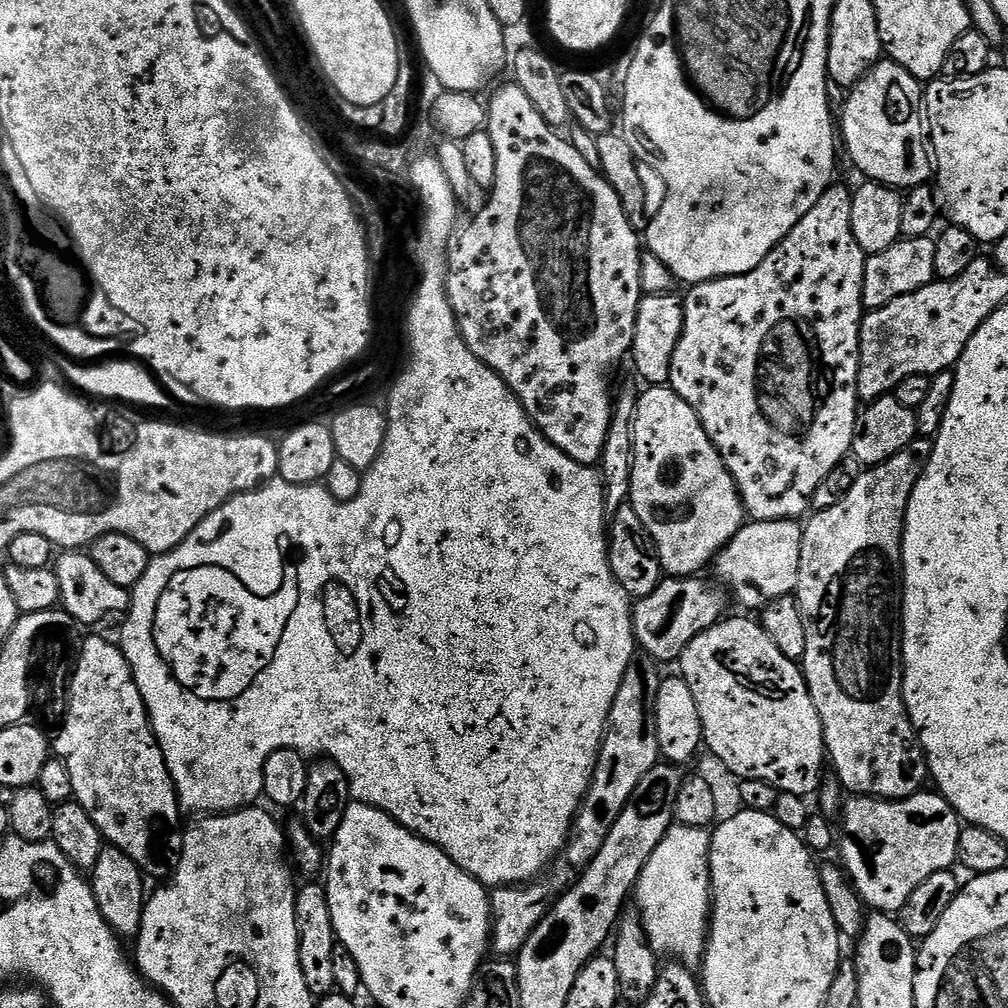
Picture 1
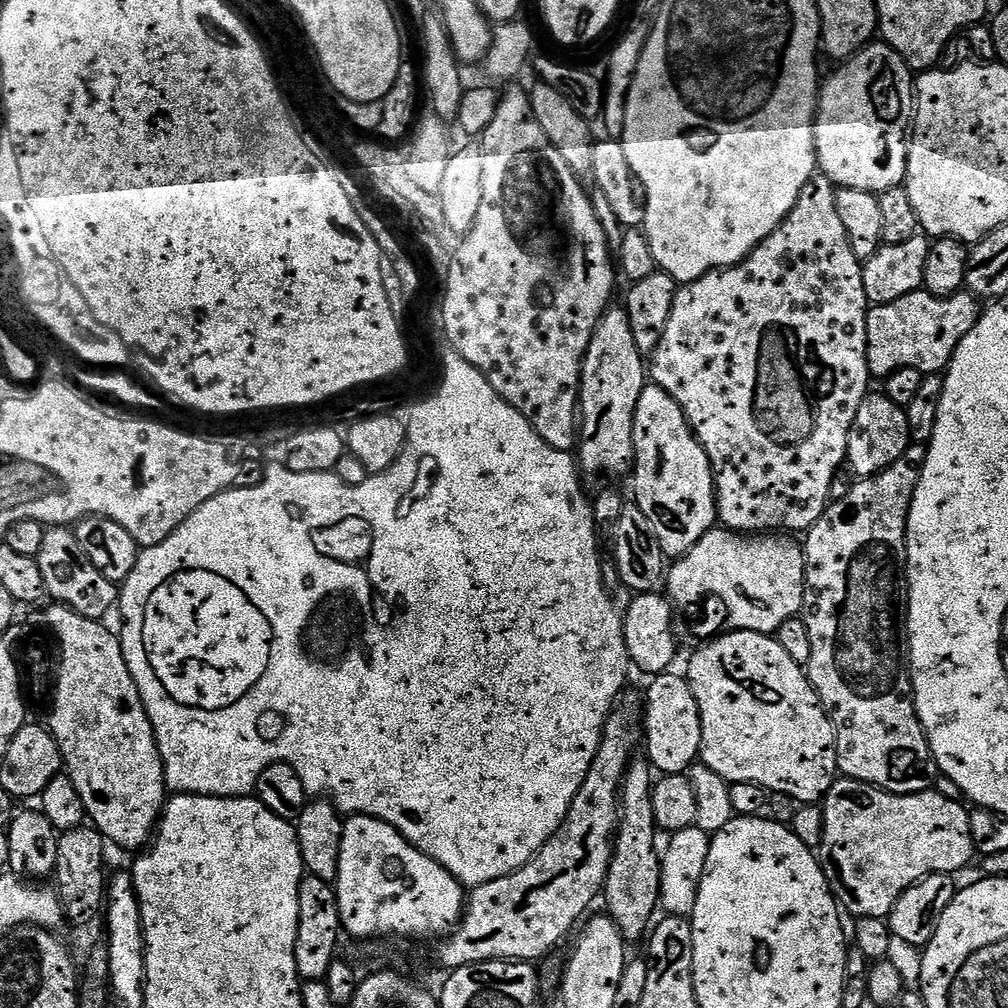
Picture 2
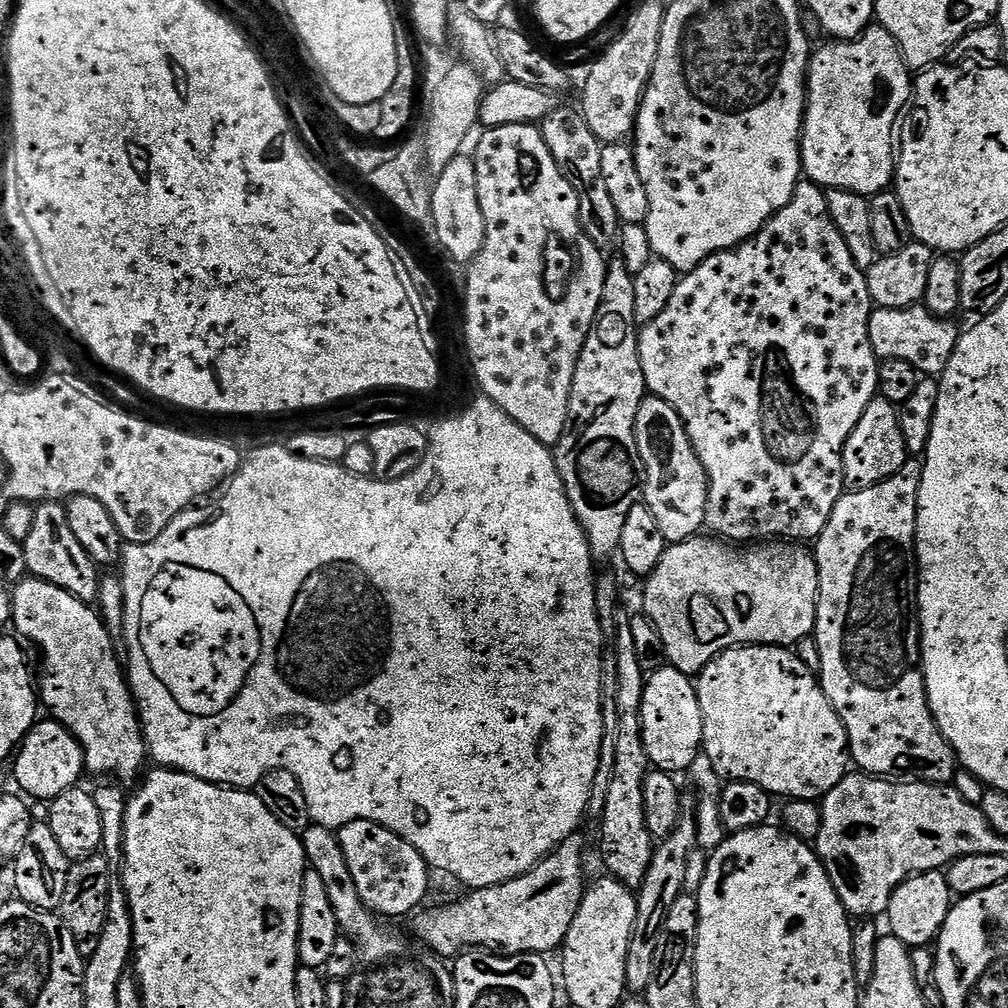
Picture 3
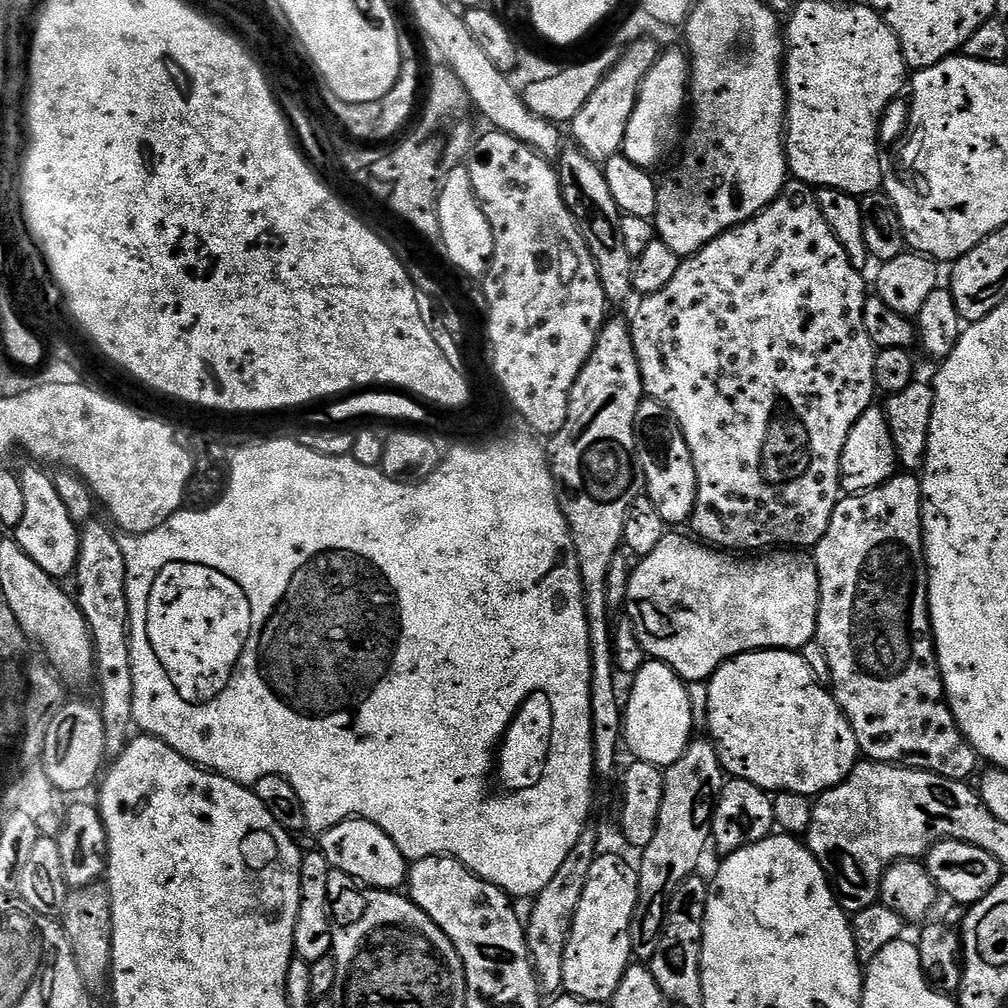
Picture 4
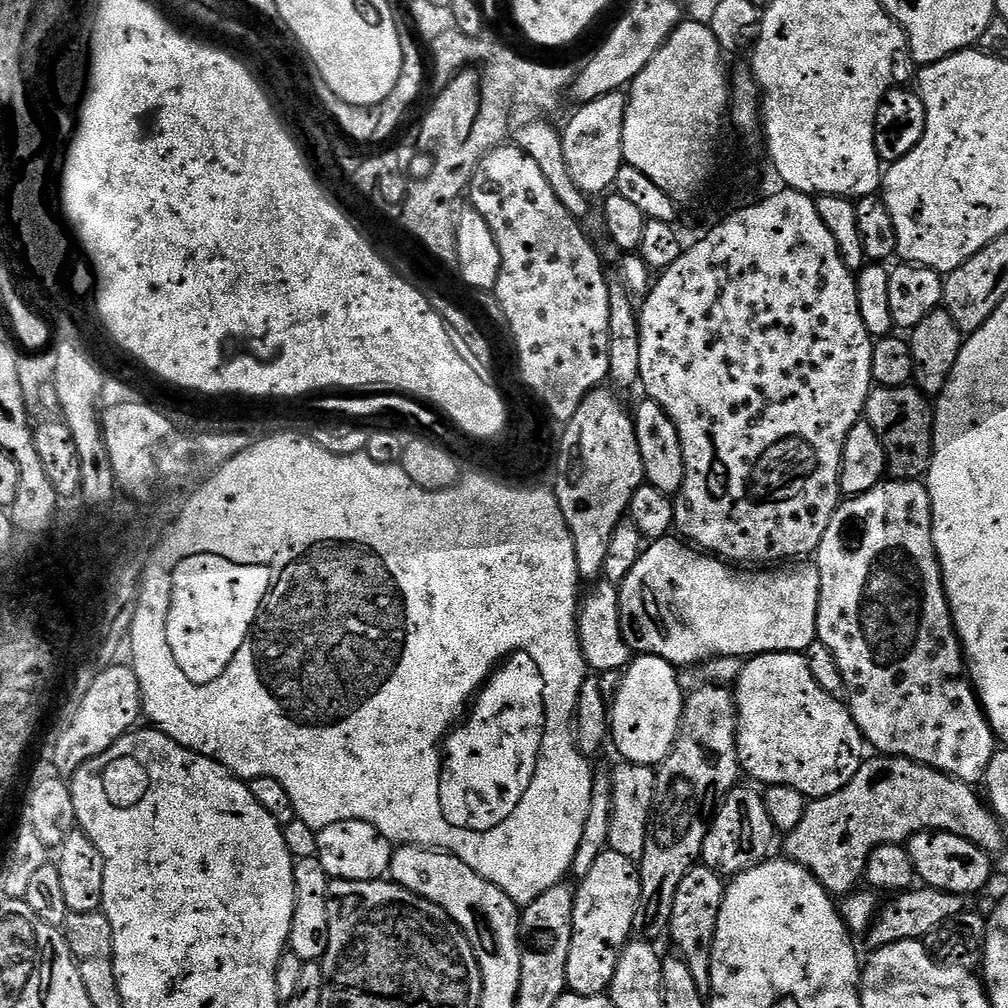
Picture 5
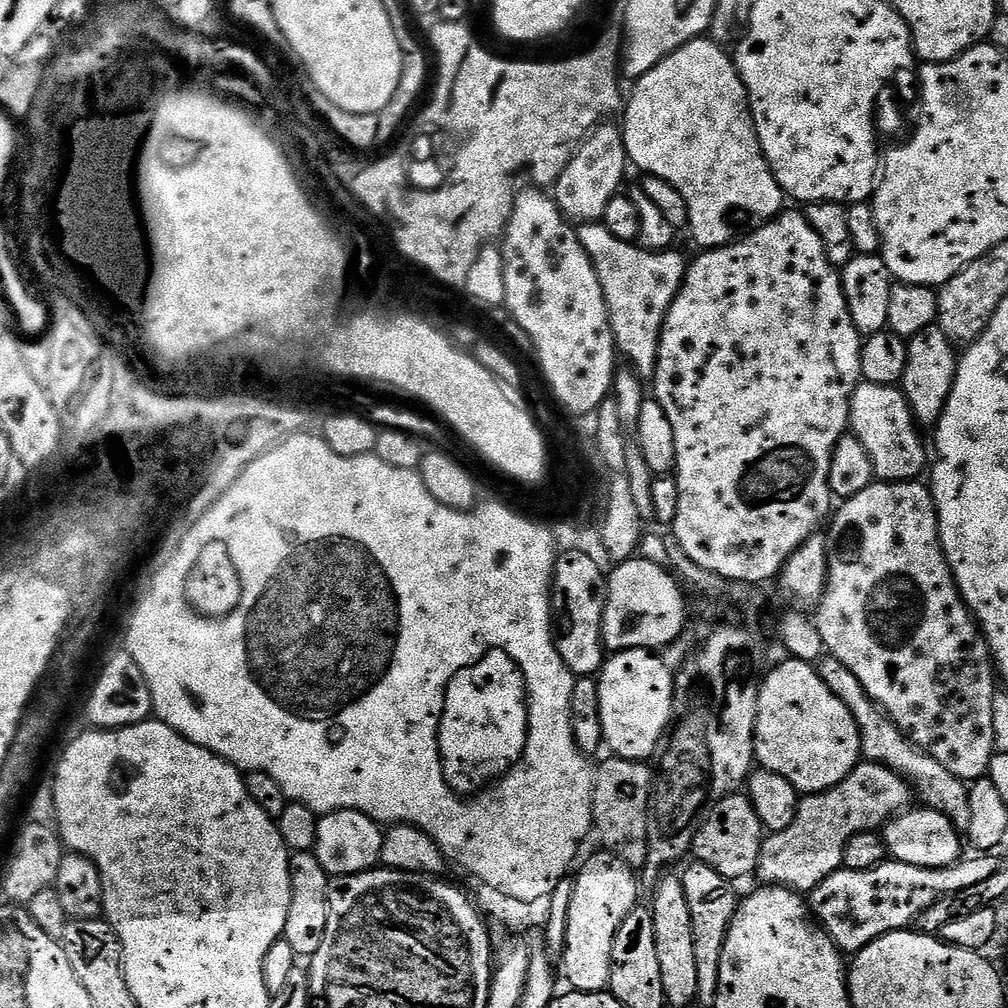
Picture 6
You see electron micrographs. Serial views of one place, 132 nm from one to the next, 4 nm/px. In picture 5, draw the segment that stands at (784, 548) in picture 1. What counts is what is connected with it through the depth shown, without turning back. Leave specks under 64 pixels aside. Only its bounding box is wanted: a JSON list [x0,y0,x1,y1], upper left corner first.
[619,534,820,666]

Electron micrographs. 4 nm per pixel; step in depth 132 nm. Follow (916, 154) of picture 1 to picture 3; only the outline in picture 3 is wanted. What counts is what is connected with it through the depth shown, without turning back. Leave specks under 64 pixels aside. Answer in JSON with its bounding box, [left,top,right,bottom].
[800,26,914,198]

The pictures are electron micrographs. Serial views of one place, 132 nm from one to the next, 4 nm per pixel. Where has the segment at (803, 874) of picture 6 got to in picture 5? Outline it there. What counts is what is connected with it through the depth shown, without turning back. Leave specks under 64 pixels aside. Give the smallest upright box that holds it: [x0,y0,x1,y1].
[784,754,1005,898]

